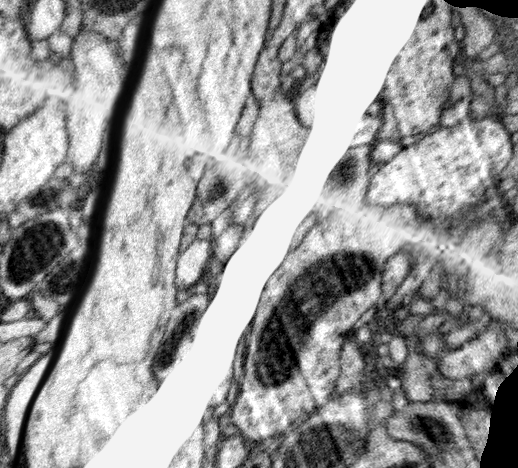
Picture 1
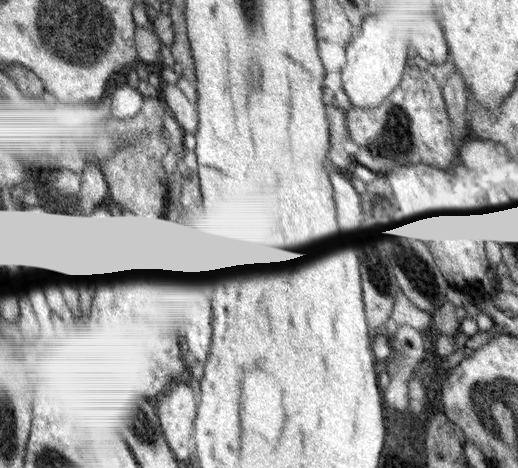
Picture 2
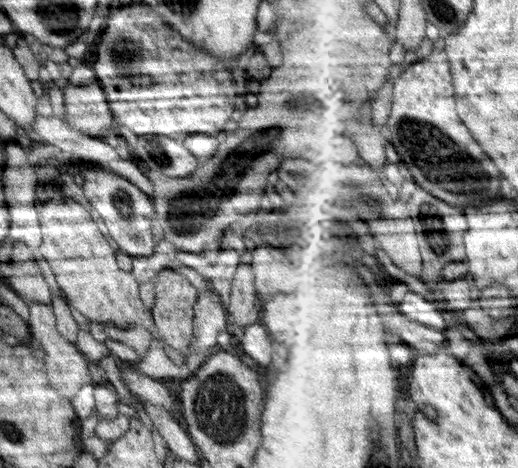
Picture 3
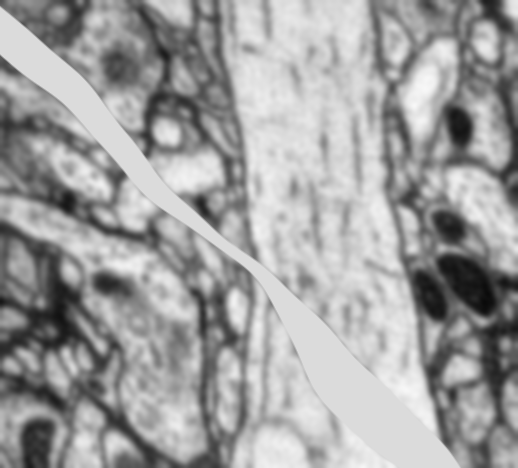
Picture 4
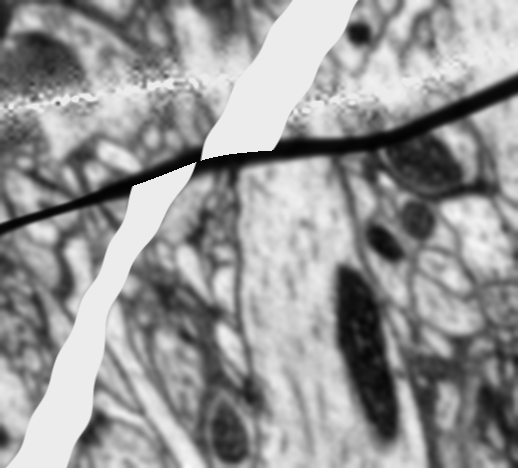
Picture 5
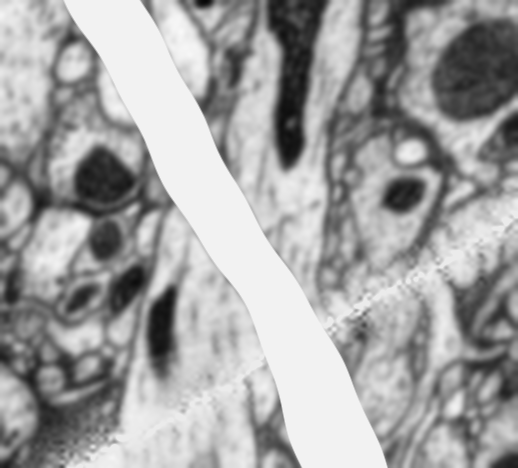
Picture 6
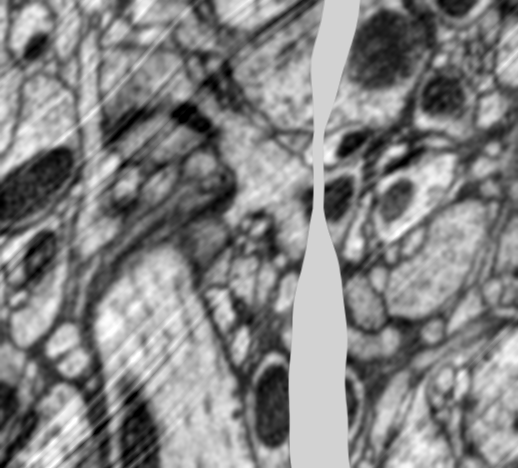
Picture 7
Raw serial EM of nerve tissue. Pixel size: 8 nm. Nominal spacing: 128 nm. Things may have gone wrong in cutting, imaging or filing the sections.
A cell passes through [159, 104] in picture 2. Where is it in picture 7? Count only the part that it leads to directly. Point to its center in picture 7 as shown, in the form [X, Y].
[154, 109]

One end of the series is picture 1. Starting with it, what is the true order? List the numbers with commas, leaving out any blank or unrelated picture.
1, 4, 2, 6, 5, 7, 3

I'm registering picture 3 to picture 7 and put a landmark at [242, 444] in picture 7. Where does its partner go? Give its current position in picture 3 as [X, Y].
[266, 445]

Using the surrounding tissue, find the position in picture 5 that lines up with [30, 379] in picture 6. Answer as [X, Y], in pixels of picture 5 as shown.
[505, 362]

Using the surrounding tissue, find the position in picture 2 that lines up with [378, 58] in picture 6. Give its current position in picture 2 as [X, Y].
[178, 21]

